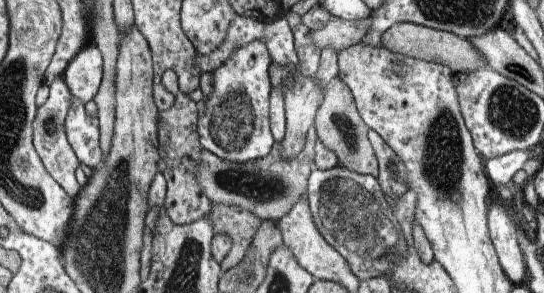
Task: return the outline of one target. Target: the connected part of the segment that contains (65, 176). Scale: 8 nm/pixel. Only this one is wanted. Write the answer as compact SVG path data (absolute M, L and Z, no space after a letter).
M56 77L50 84L49 97L46 102L37 107L37 113L33 122L33 145L36 152L40 155L41 161L44 163L46 170L66 191L69 191L74 197L77 196L80 186L76 182L76 168L78 168L78 159L76 153L70 148L71 143L68 139L67 132L64 132L64 118L69 114L70 108L73 106L73 95L70 92L69 85L63 77Z

